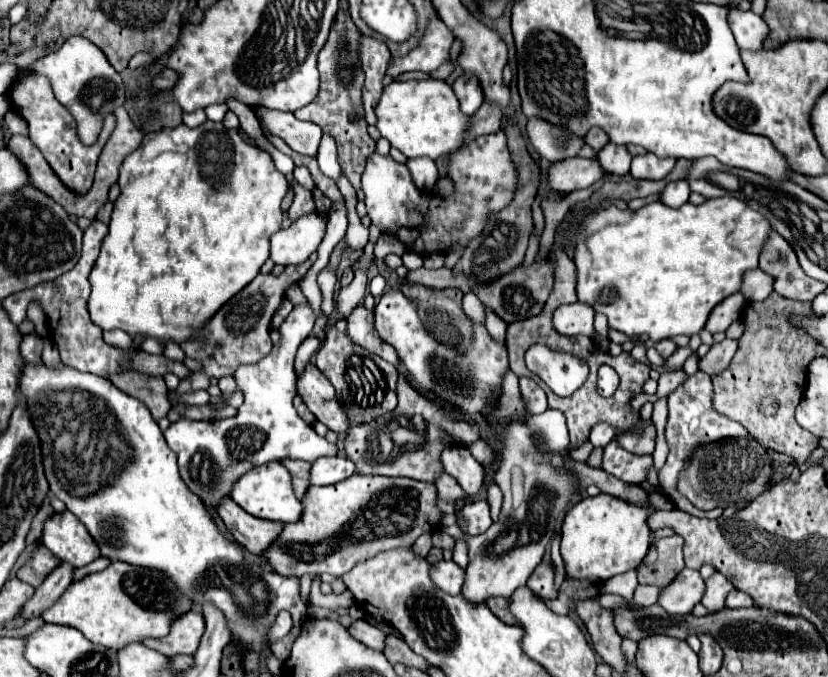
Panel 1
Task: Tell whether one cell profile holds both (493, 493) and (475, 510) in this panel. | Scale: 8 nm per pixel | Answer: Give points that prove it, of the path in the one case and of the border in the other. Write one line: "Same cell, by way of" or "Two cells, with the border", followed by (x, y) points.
Two cells, with the border (485, 497), (487, 502), (489, 503), (489, 508), (491, 509), (491, 516), (493, 517), (494, 521)

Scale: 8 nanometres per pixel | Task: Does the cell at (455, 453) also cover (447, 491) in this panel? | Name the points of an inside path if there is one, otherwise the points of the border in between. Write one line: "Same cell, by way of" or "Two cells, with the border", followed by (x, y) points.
Two cells, with the border (443, 472), (451, 475), (458, 482), (458, 485), (469, 495), (469, 499)

